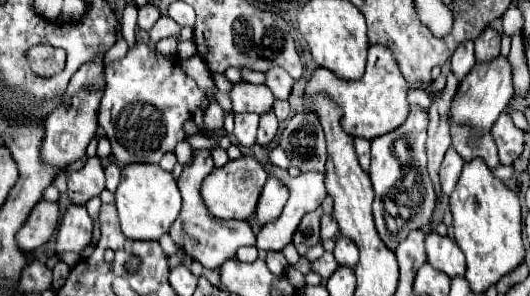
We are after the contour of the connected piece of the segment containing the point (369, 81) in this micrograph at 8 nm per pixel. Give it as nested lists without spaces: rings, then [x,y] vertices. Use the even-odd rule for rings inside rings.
[[[383,44],[369,46],[367,70],[361,80],[341,80],[335,74],[331,74],[329,70],[317,68],[307,84],[305,94],[315,96],[315,94],[319,94],[319,88],[325,90],[343,110],[343,120],[341,120],[343,130],[351,136],[361,136],[367,140],[373,140],[377,136],[383,136],[383,134],[399,128],[407,120],[409,110],[411,110],[411,104],[407,102],[409,82],[399,72],[393,52]]]

